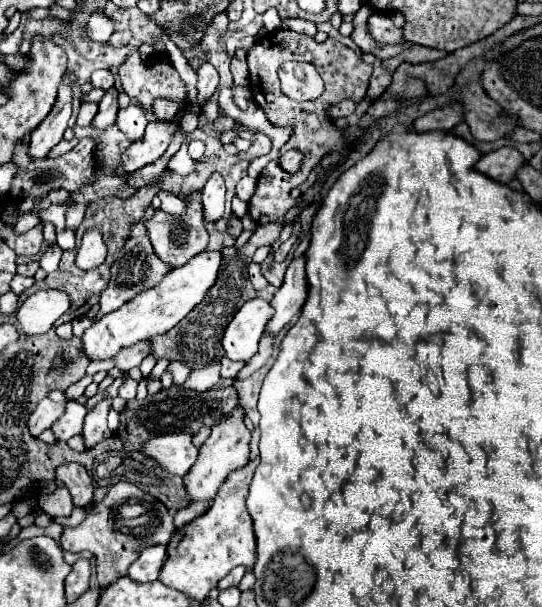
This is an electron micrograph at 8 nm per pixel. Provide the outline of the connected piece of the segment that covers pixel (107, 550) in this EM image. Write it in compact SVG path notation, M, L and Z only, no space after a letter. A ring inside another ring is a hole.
M125 480L111 486L107 496L103 498L103 502L95 504L93 508L95 508L93 514L87 516L79 526L65 528L65 532L61 536L61 546L69 552L89 550L95 554L97 580L99 580L101 588L107 588L121 576L127 576L127 568L131 566L133 560L139 558L139 552L143 548L153 546L153 544L169 544L171 536L177 530L173 524L173 516L167 512L167 508L157 498L153 498L151 494L145 494L141 488L137 488L135 484L125 482ZM123 504L143 504L149 510L145 514L141 514L139 518L127 520L121 516Z

